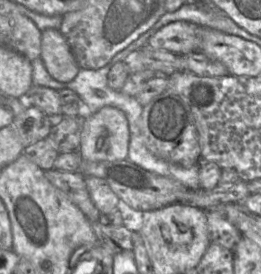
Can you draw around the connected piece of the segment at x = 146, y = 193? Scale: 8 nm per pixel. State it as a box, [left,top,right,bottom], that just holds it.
[77,158,188,212]

